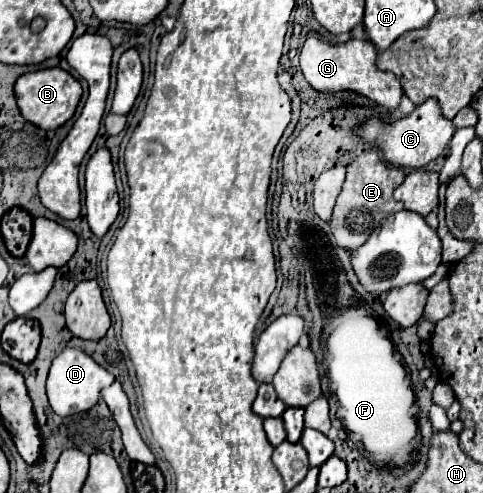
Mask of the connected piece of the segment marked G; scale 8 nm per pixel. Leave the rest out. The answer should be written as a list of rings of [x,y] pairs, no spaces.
[[[308,38],[300,52],[300,70],[304,72],[306,80],[320,92],[340,92],[340,90],[354,90],[384,108],[396,108],[400,104],[402,86],[398,78],[390,72],[378,70],[376,64],[376,46],[366,38],[350,38],[344,44],[322,42],[318,38]]]

